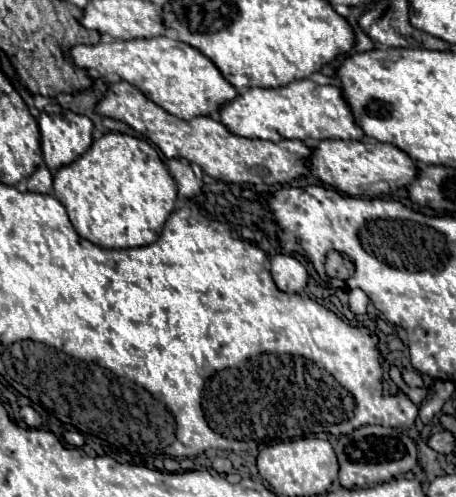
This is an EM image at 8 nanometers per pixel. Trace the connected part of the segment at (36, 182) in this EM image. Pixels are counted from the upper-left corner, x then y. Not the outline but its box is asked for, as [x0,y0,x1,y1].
[28,165,52,193]

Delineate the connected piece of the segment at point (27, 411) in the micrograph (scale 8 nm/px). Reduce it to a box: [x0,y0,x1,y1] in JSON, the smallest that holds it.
[20,406,43,427]

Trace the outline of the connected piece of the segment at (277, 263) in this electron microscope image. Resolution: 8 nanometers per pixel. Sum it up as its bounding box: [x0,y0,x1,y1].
[270,253,308,293]

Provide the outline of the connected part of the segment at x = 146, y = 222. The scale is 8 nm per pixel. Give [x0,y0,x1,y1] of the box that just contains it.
[54,133,176,249]

